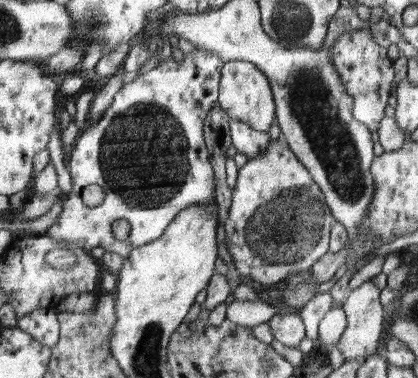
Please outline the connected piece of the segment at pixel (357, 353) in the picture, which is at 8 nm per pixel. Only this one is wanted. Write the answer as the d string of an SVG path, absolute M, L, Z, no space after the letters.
M366 280L357 288L347 291L340 309L344 312L346 326L336 343L336 348L343 355L344 362L349 360L365 361L367 356L373 355L377 349L378 341L383 336L385 328L383 321L383 309L379 304L379 289Z

